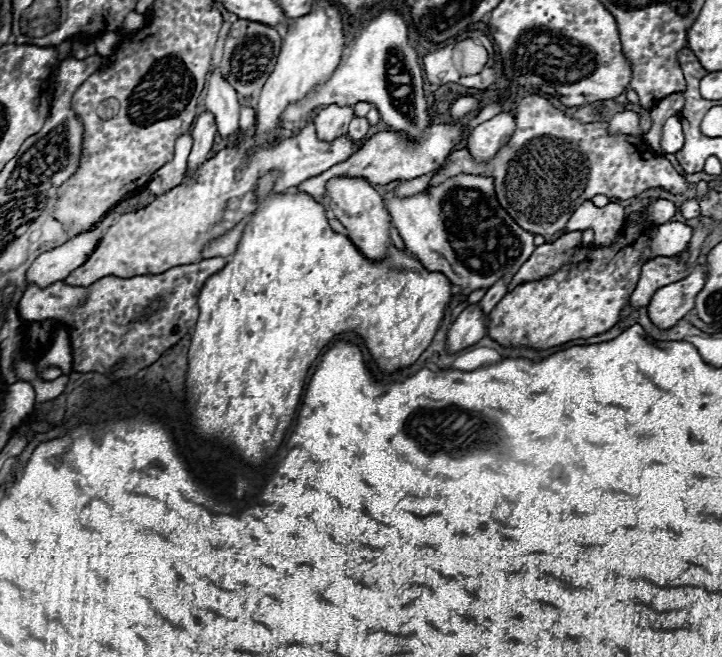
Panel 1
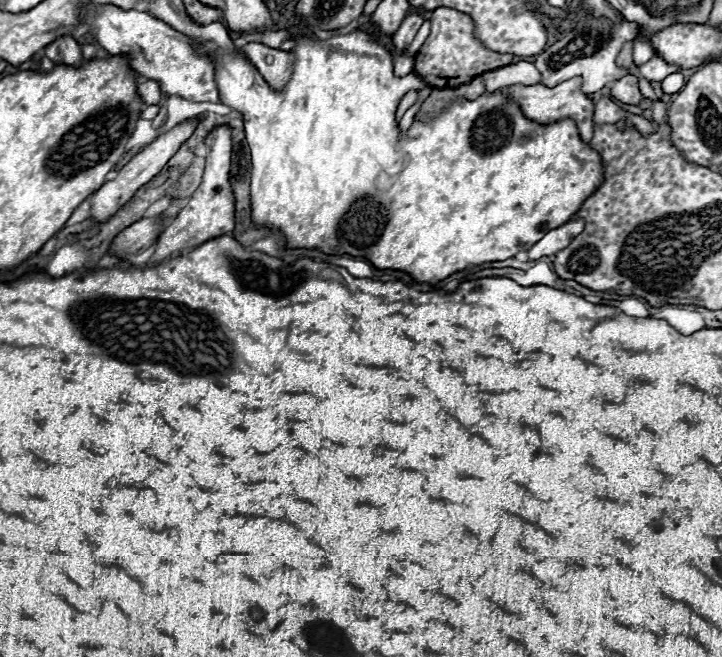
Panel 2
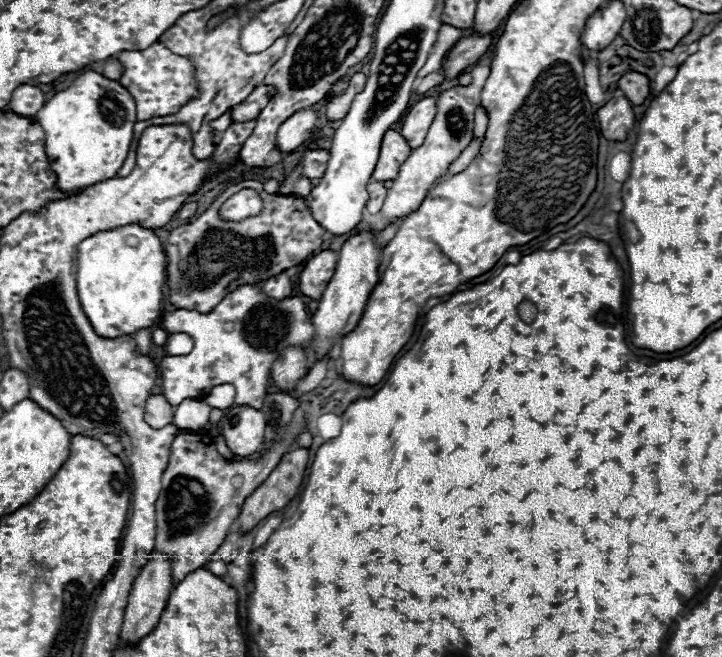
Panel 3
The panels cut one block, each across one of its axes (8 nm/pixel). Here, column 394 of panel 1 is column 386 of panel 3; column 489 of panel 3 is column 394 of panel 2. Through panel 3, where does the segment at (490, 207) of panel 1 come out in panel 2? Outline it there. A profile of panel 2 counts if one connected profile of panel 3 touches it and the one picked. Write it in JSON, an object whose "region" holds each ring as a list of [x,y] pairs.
{"region":[[[402,56],[402,58],[396,58],[396,62],[394,62],[394,76],[398,76],[398,78],[402,78],[402,76],[406,76],[406,74],[410,74],[414,70],[414,58],[406,58],[406,56]]]}

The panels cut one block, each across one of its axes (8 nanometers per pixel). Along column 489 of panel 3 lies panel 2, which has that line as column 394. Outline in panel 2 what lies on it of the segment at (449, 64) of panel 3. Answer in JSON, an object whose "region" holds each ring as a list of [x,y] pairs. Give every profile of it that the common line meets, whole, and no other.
{"region":[[[412,12],[412,14],[408,14],[404,18],[404,22],[400,24],[400,28],[392,36],[392,44],[394,44],[394,48],[398,52],[406,52],[408,50],[408,46],[412,44],[412,40],[414,40],[418,28],[422,26],[422,22],[424,22],[424,16],[418,14],[418,12]]]}

